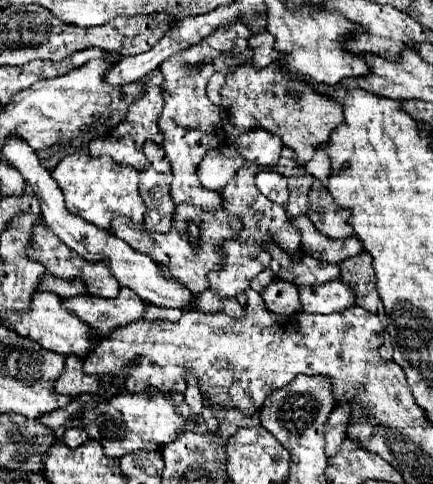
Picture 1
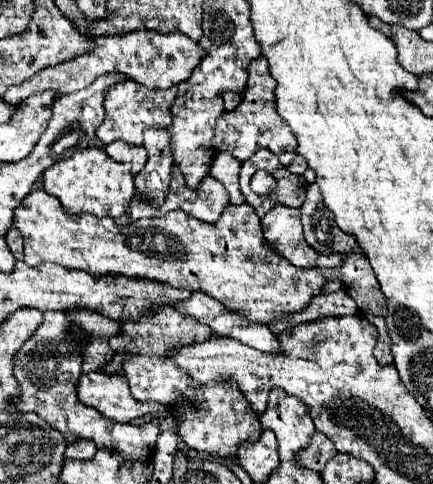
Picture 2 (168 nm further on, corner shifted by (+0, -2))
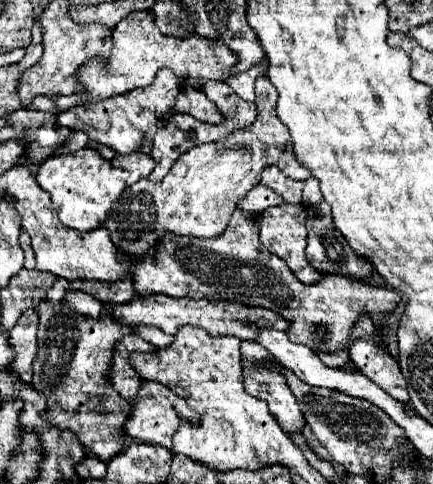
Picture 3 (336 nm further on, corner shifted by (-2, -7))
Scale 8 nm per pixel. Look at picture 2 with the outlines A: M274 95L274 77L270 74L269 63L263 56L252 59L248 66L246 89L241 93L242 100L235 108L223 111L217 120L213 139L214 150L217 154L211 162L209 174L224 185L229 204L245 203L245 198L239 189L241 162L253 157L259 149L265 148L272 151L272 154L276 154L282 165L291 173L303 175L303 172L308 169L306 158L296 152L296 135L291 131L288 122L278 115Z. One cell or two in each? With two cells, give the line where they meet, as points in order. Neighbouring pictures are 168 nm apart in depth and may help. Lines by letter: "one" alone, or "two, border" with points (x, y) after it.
A: two, border (217, 152), (228, 151), (240, 162)

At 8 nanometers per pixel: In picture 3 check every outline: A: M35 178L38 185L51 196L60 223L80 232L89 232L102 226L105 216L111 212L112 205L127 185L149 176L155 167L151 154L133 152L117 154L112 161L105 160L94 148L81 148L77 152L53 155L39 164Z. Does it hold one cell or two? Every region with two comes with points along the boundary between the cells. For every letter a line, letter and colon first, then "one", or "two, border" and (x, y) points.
A: two, border (111, 161), (113, 165), (119, 167), (127, 174), (127, 184)

